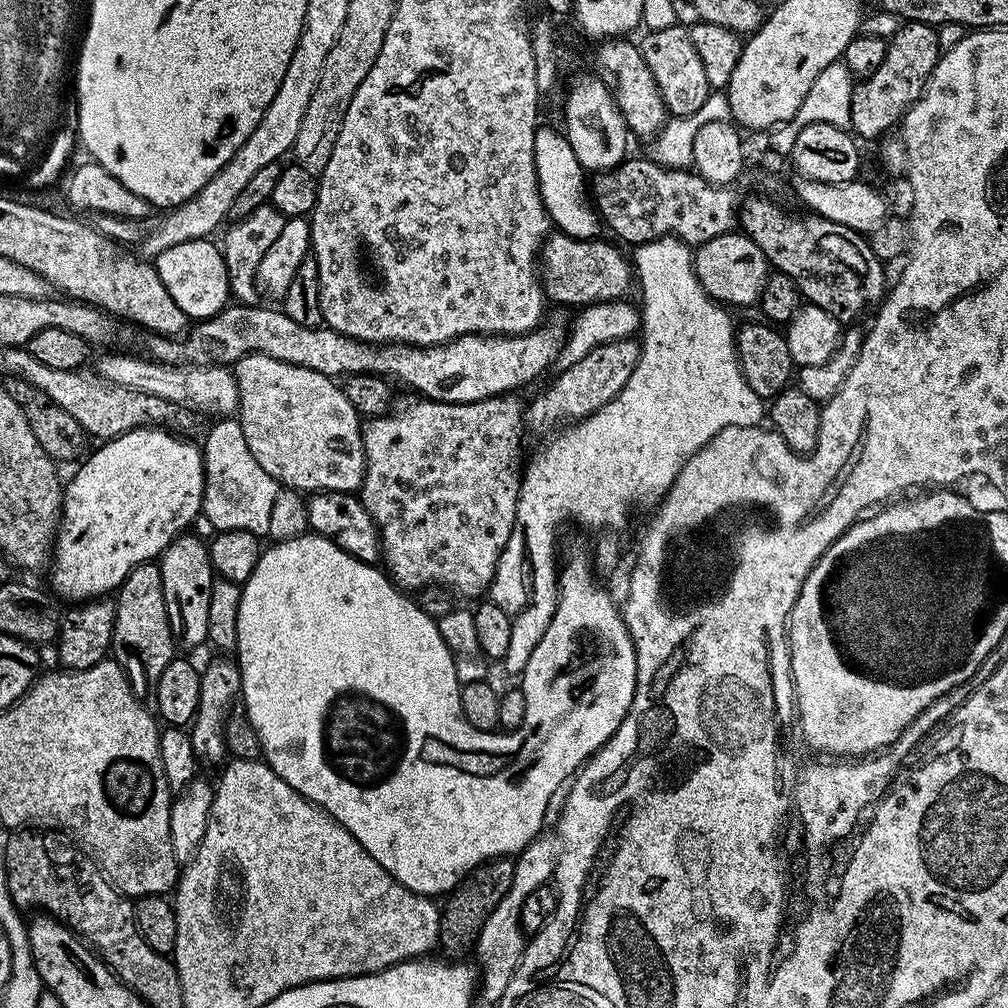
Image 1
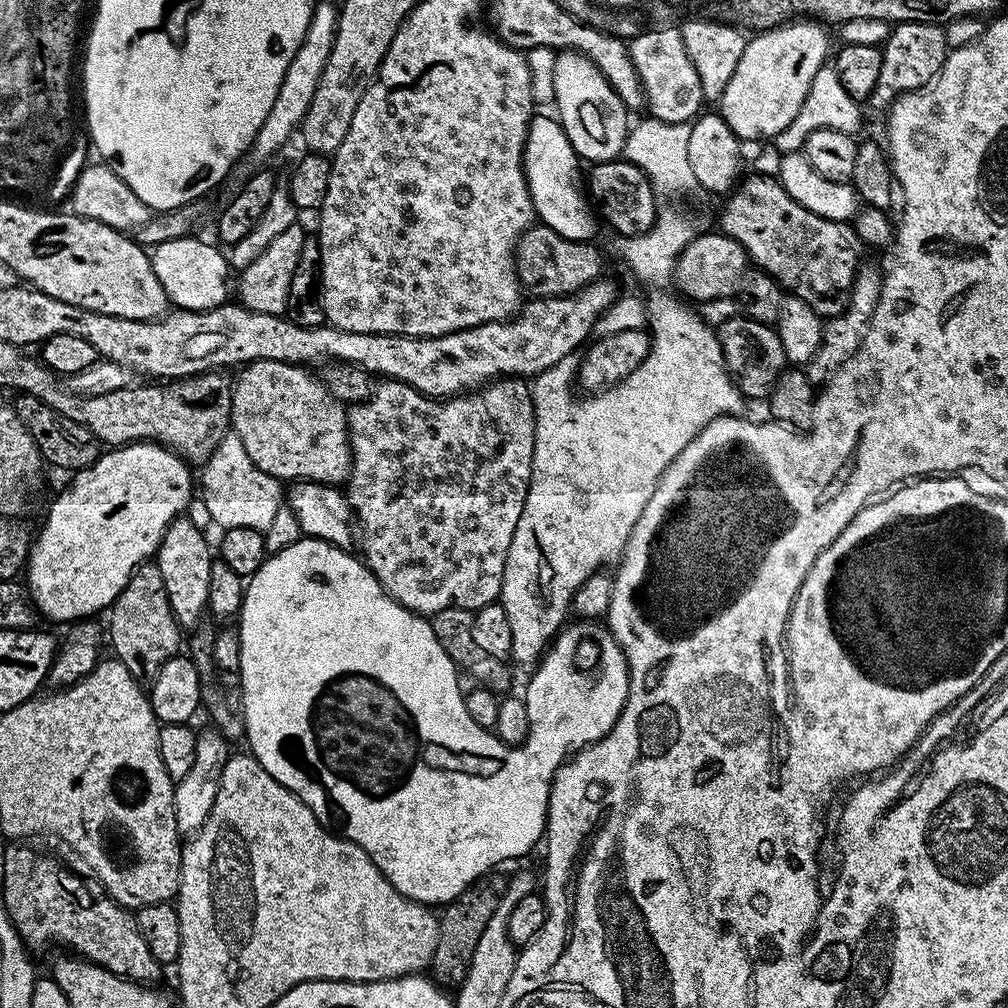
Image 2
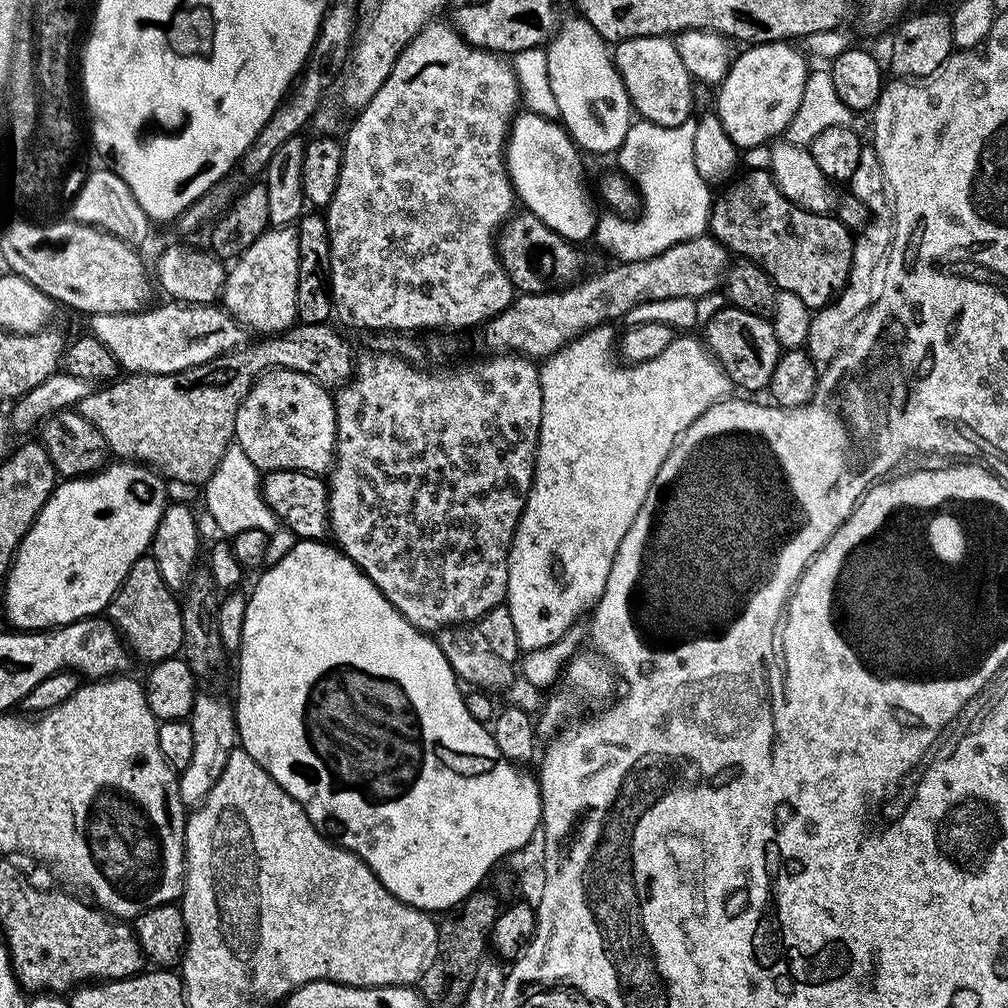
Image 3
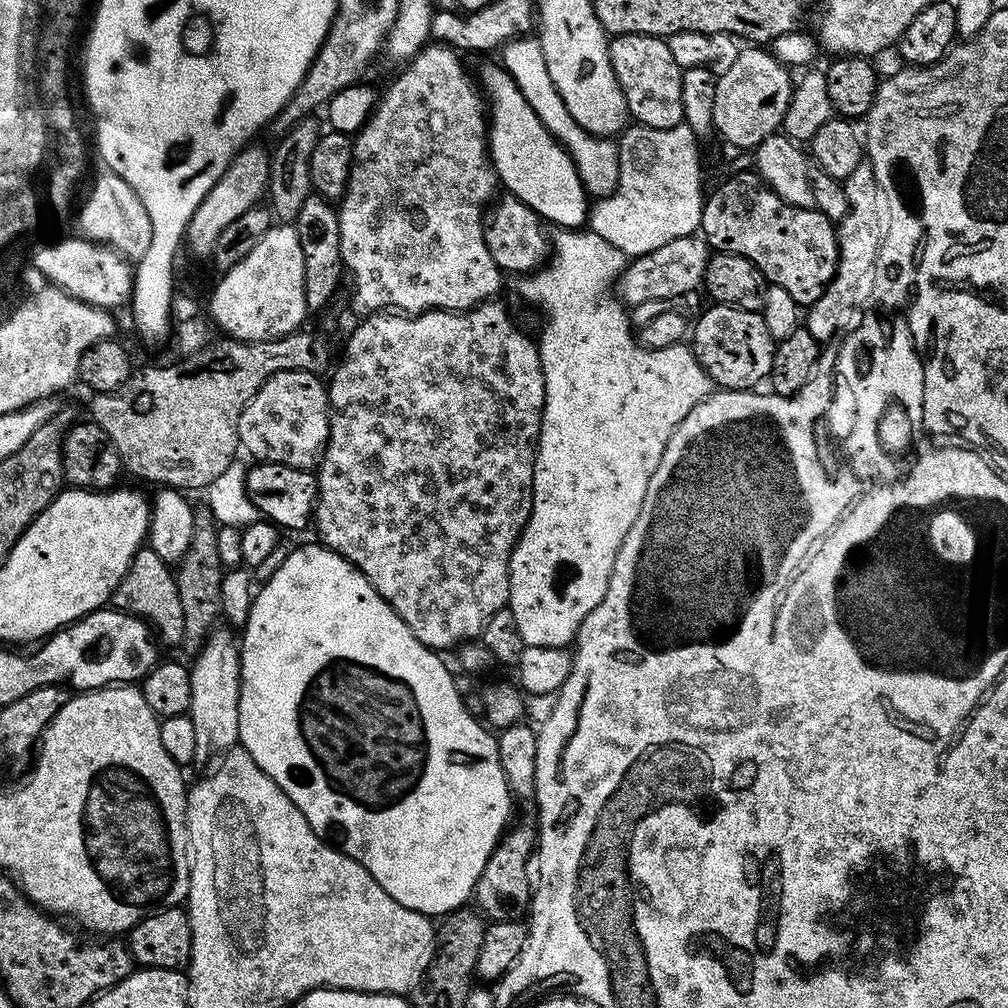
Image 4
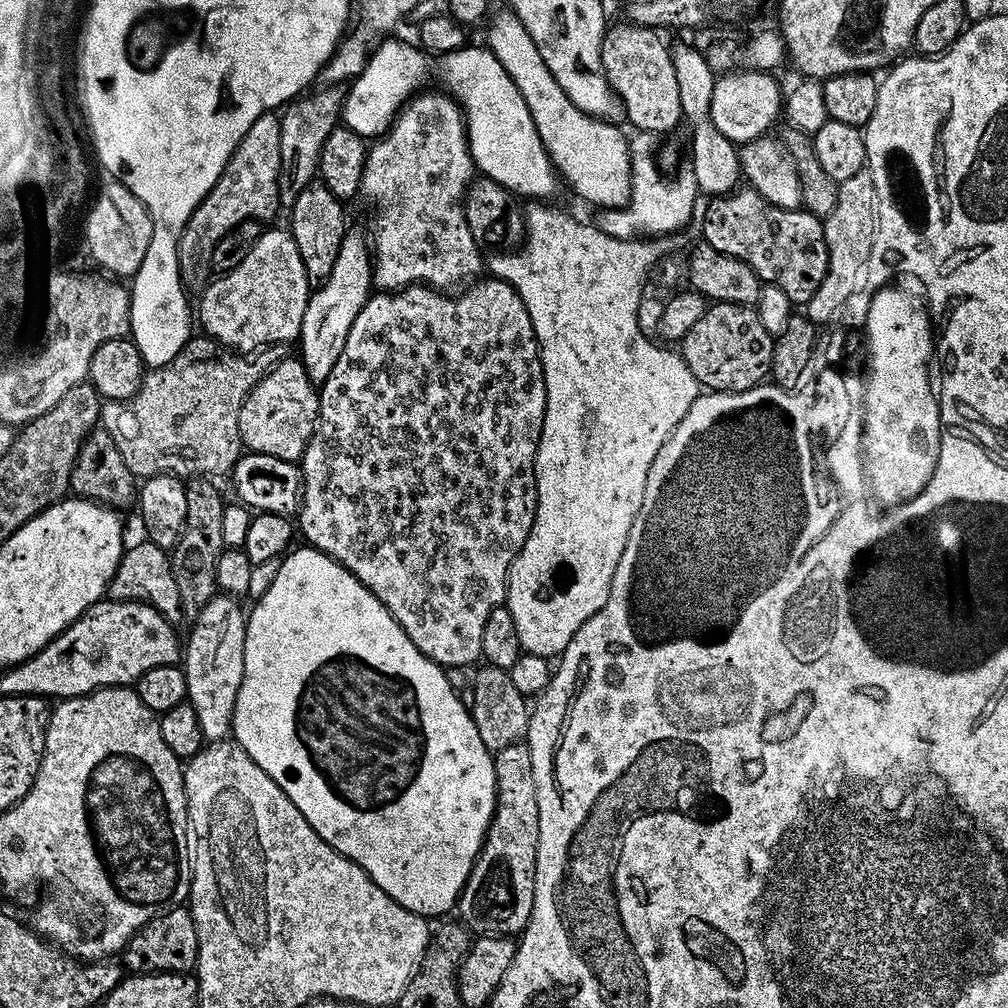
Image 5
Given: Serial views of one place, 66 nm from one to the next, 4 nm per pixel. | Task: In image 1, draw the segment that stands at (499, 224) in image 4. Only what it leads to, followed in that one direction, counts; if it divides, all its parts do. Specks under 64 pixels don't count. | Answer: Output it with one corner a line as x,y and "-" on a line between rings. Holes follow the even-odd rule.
563,234
549,235
544,241
544,247
540,249
538,257
539,272
538,279
545,297
556,304
578,304
587,306
590,304
605,304
607,300
619,300
627,297
628,287
634,284
634,269
629,257
623,256
615,243
607,244
604,238
595,240
576,240
572,236

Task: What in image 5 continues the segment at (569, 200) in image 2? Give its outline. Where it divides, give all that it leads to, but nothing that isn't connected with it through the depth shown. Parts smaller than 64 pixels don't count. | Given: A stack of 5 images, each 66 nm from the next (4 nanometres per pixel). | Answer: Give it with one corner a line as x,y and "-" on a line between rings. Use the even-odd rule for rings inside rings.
465,46
443,53
436,68
441,72
439,87
460,105
468,129
468,149
473,165
487,179
498,182
517,197
552,198
556,192
558,173
552,166
548,151
538,138
530,106
514,86
514,78
506,74
502,62
494,58
487,46

